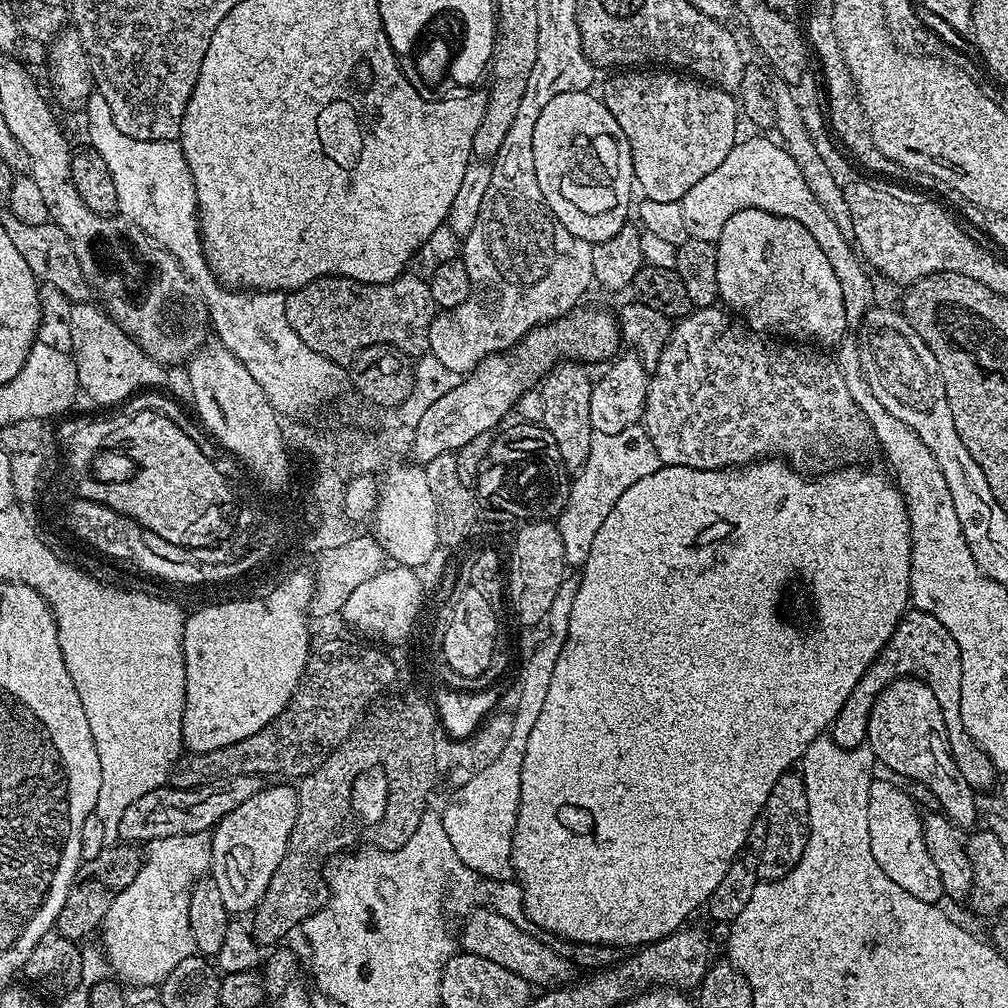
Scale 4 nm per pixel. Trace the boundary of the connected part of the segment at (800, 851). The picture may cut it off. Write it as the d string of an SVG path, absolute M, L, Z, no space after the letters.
M789 770L781 774L778 782L774 782L774 790L770 790L770 798L764 804L763 819L768 819L764 828L764 845L760 848L760 861L754 864L757 877L761 881L781 880L796 866L804 856L806 842L810 839L810 817L806 802L806 786L803 775Z

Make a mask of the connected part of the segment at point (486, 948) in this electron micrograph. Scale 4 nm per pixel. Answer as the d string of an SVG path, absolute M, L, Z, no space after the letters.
M486 906L473 909L468 915L462 934L460 933L460 944L469 955L487 958L503 969L518 974L536 988L560 988L573 981L573 961L558 954L547 941L542 942L530 934L531 931L514 925L512 920Z

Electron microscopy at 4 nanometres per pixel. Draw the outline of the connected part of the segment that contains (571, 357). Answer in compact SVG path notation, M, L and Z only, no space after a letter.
M573 310L566 316L558 317L557 320L549 320L548 323L526 333L523 341L517 344L515 348L499 356L487 356L475 370L467 373L461 379L458 386L454 386L449 392L442 394L442 398L438 398L434 403L427 405L426 414L416 420L416 433L413 434L412 432L410 436L410 449L412 448L413 454L420 459L417 461L427 462L430 458L438 458L438 454L456 452L462 446L466 446L466 442L470 442L470 438L478 438L478 434L483 432L492 432L497 427L495 424L519 402L520 395L532 383L535 385L541 377L551 372L557 362L567 360L572 362L611 361L621 351L620 346L622 347L620 327L614 319L613 313L580 311Z

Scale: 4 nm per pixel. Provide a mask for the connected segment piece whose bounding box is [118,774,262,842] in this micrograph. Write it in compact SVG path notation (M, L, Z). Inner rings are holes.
M259 775L239 776L219 784L203 784L200 788L174 788L165 786L150 790L150 794L142 794L131 806L126 806L122 813L122 822L118 822L120 840L124 842L151 842L170 838L178 834L194 834L207 832L215 828L223 816L230 810L238 810L246 798L254 798L262 787Z

